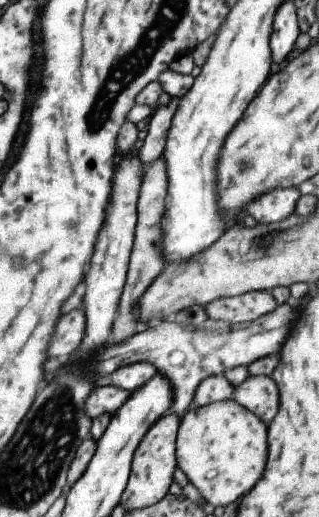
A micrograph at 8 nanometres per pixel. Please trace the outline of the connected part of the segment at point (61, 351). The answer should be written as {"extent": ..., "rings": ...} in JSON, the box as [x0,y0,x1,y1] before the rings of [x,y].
{"extent":[50,309,85,360],"rings":[[[79,309],[64,314],[56,326],[56,338],[50,342],[50,356],[65,360],[72,355],[82,343],[85,336],[85,312]]]}

